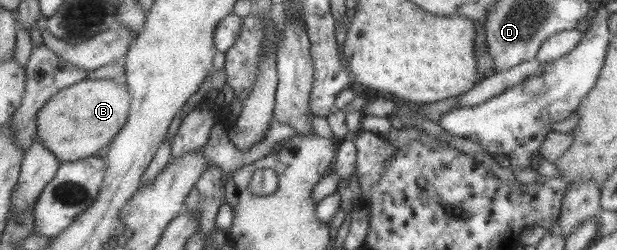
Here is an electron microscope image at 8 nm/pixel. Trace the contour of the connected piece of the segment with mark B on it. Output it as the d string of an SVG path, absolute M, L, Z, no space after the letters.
M85 79L65 87L51 95L45 105L37 111L35 115L35 128L37 135L35 140L39 140L51 154L57 158L57 162L74 162L89 156L97 155L101 147L108 145L123 127L127 119L127 109L129 109L129 93L125 82L114 83L111 79L95 79L93 81Z

